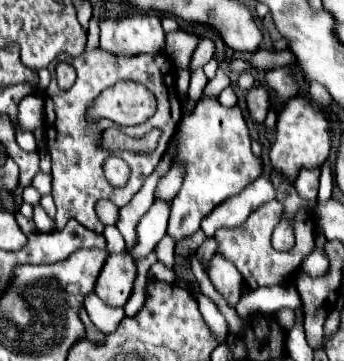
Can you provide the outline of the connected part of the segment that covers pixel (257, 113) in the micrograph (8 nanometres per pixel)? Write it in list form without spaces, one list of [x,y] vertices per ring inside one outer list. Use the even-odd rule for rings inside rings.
[[[258,84],[246,94],[246,106],[250,112],[250,118],[254,124],[262,124],[266,114],[268,114],[268,102],[270,102],[270,92],[266,86]]]

